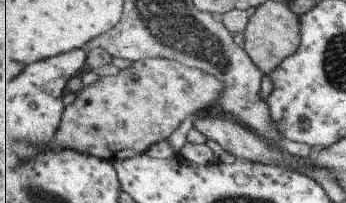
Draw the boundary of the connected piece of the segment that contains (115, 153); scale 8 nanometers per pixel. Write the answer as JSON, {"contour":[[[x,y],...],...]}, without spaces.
{"contour":[[[145,59],[137,61],[130,67],[121,70],[113,76],[97,79],[87,85],[76,99],[66,107],[58,130],[58,146],[63,149],[75,149],[86,155],[95,155],[103,160],[113,162],[133,158],[135,155],[146,153],[151,145],[167,140],[171,132],[179,128],[185,118],[196,118],[201,110],[218,104],[225,93],[225,83],[215,75],[209,74],[204,68],[194,68],[179,61],[169,59]]]}

